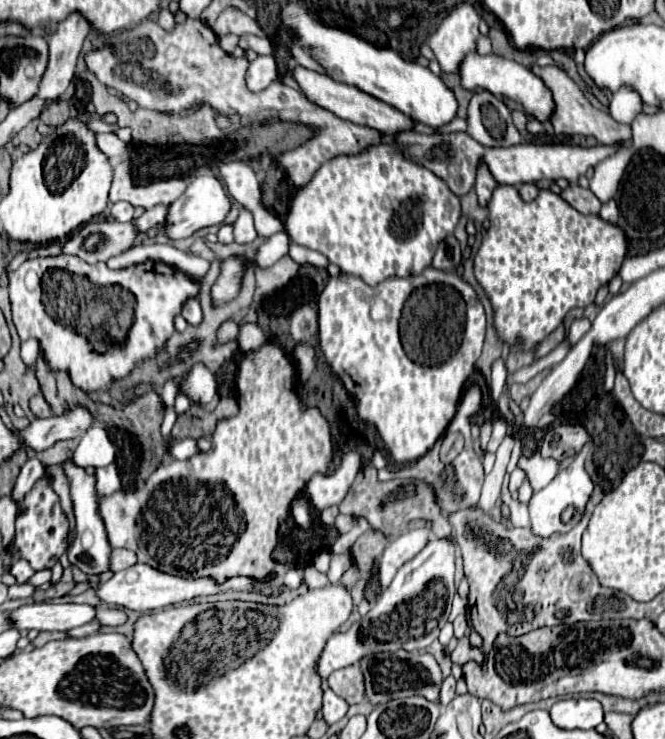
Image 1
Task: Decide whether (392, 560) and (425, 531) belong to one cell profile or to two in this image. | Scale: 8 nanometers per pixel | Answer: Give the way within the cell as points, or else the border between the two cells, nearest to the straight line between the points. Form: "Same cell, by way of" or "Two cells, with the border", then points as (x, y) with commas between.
Same cell, by way of (406, 544)

